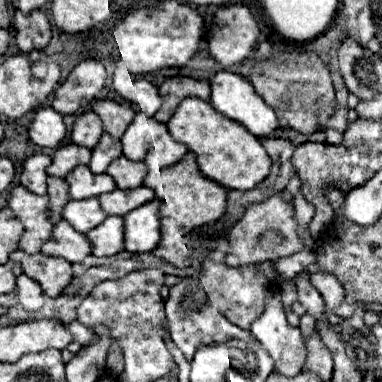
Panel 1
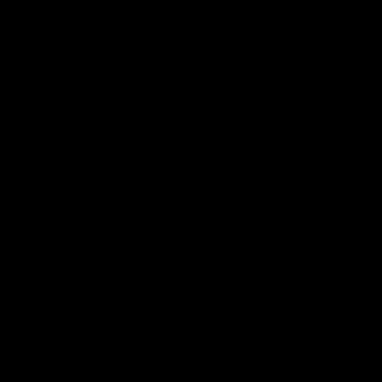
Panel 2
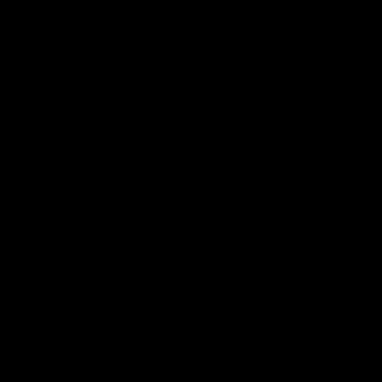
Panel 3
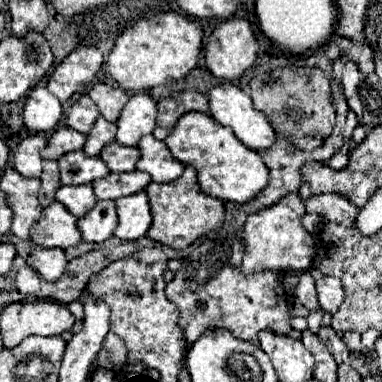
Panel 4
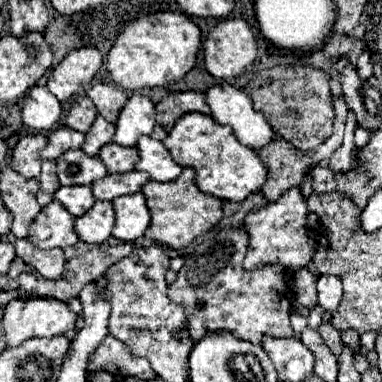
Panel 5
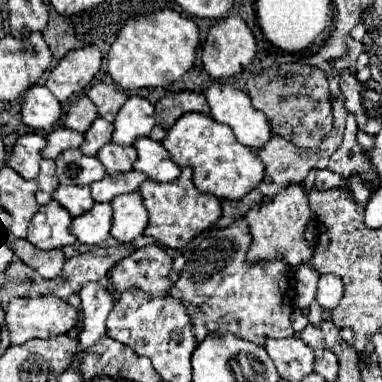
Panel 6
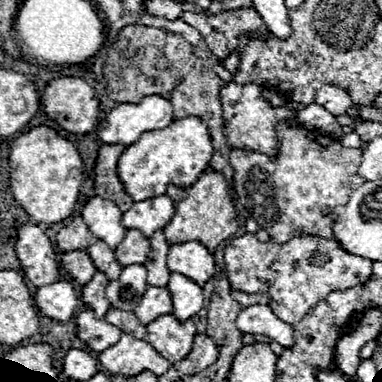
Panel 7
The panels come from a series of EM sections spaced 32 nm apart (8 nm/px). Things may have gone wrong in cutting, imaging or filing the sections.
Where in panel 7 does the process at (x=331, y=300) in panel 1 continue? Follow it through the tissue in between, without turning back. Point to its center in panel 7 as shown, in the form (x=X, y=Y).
(x=337, y=101)

